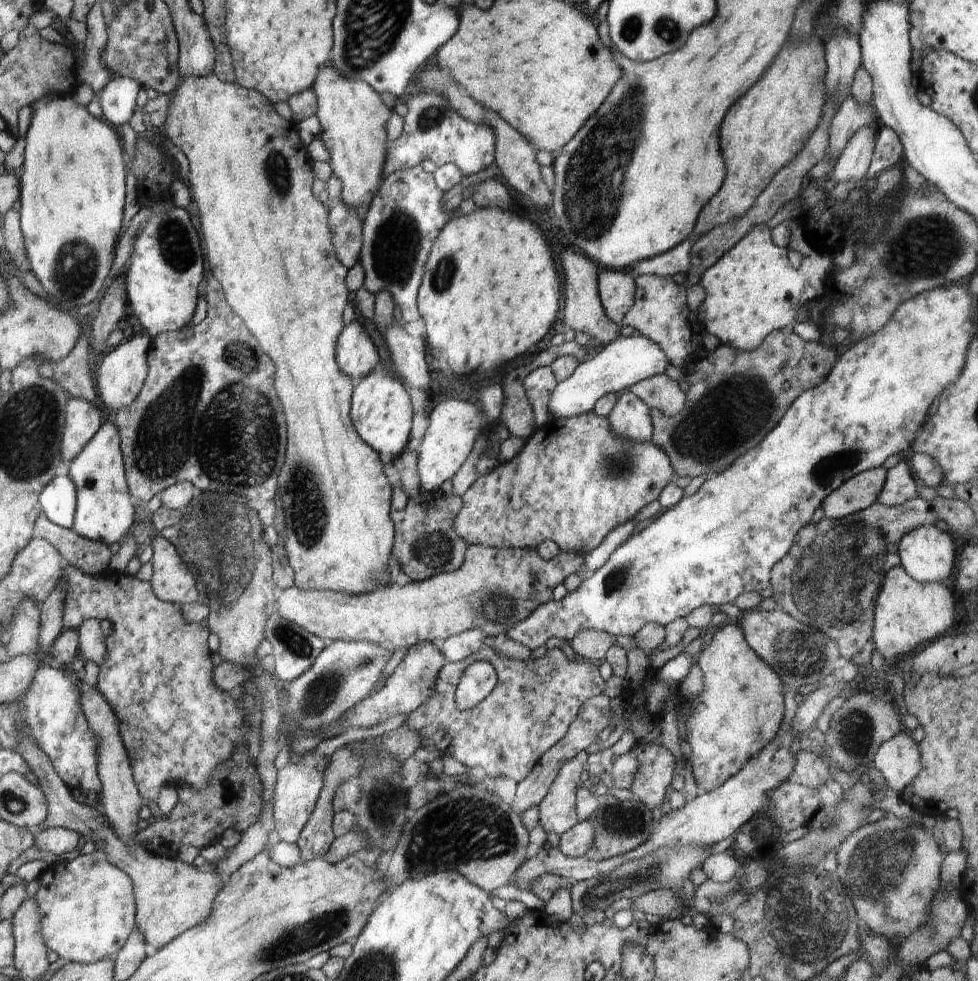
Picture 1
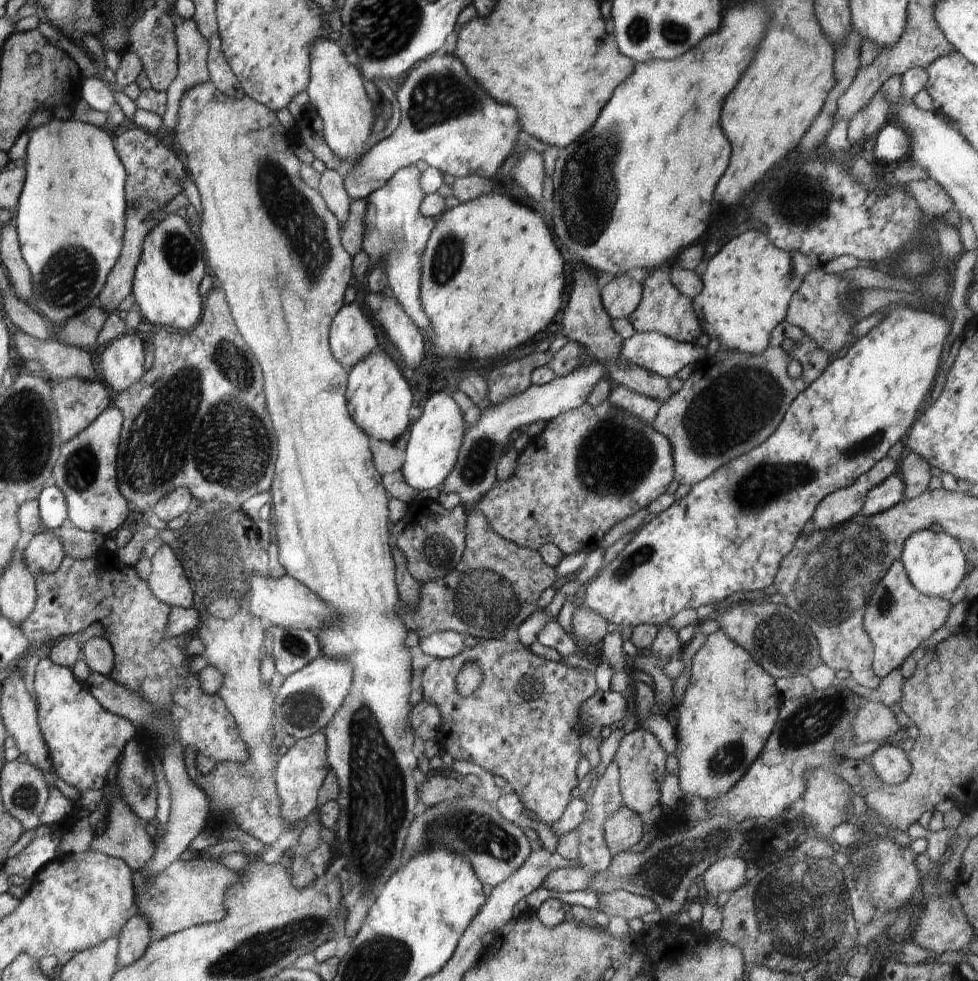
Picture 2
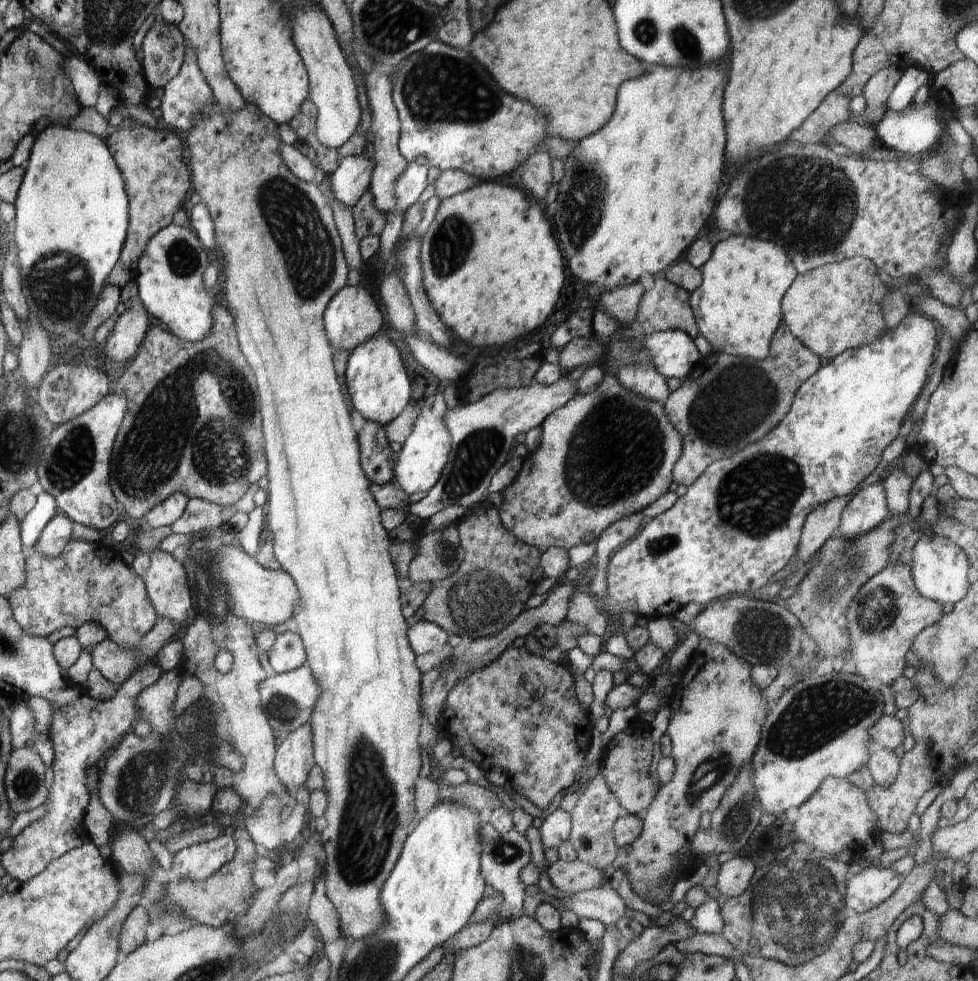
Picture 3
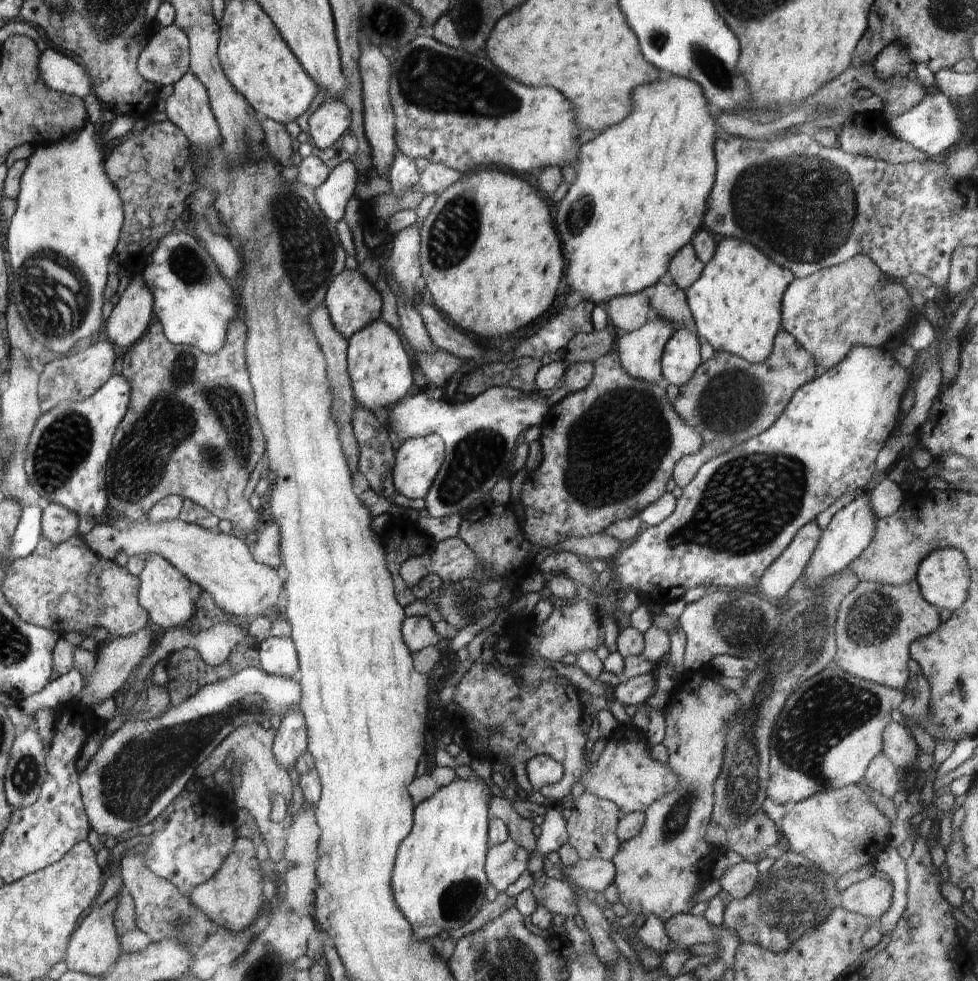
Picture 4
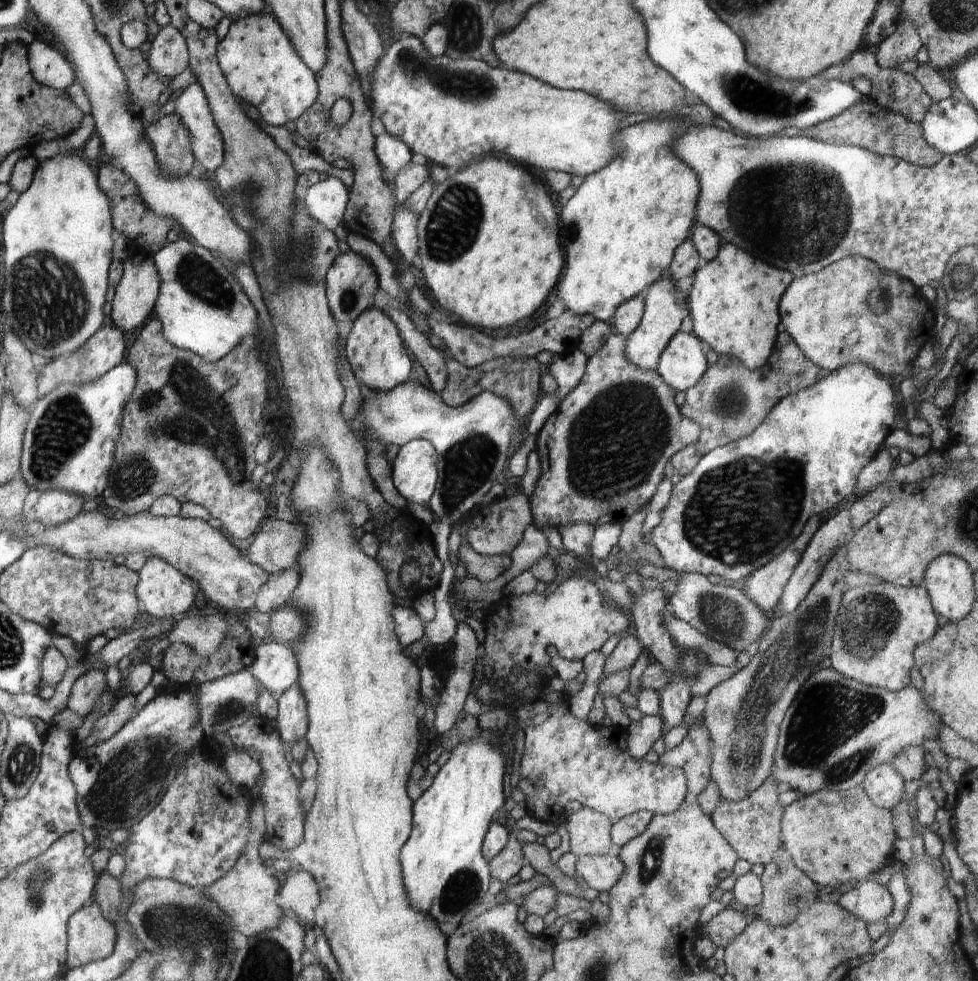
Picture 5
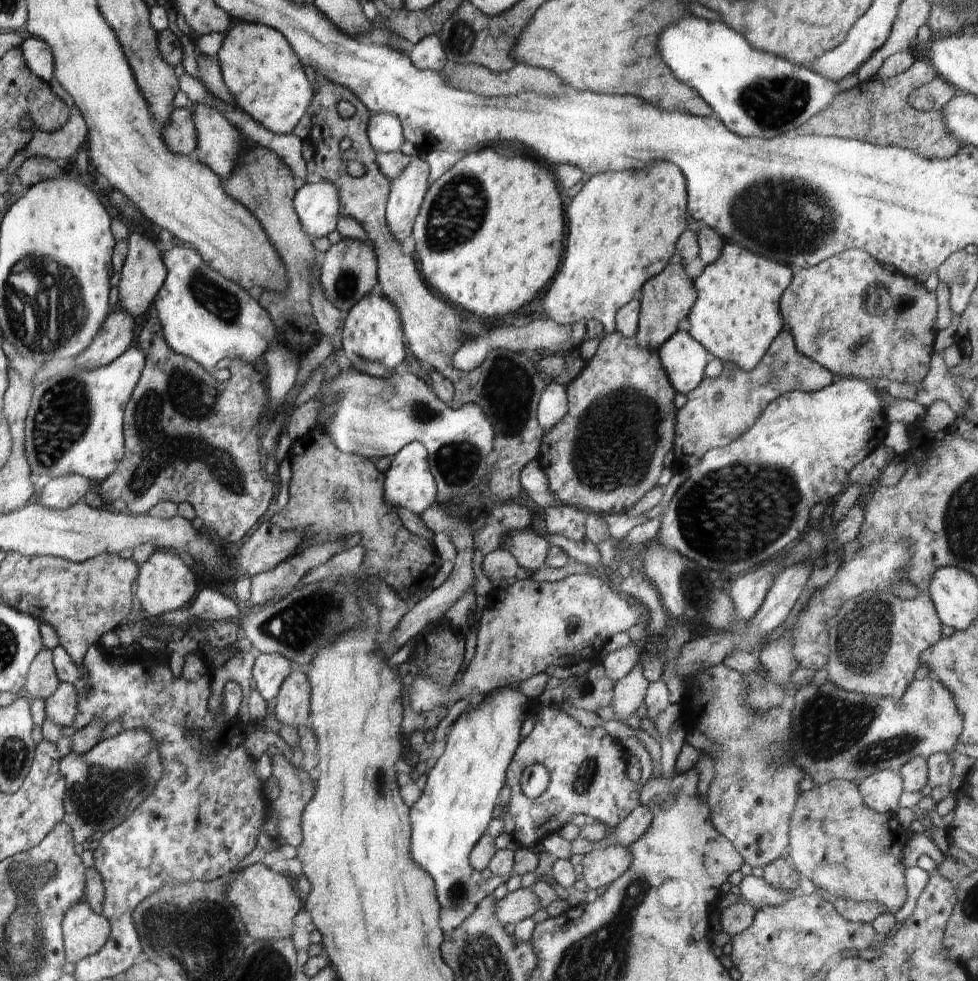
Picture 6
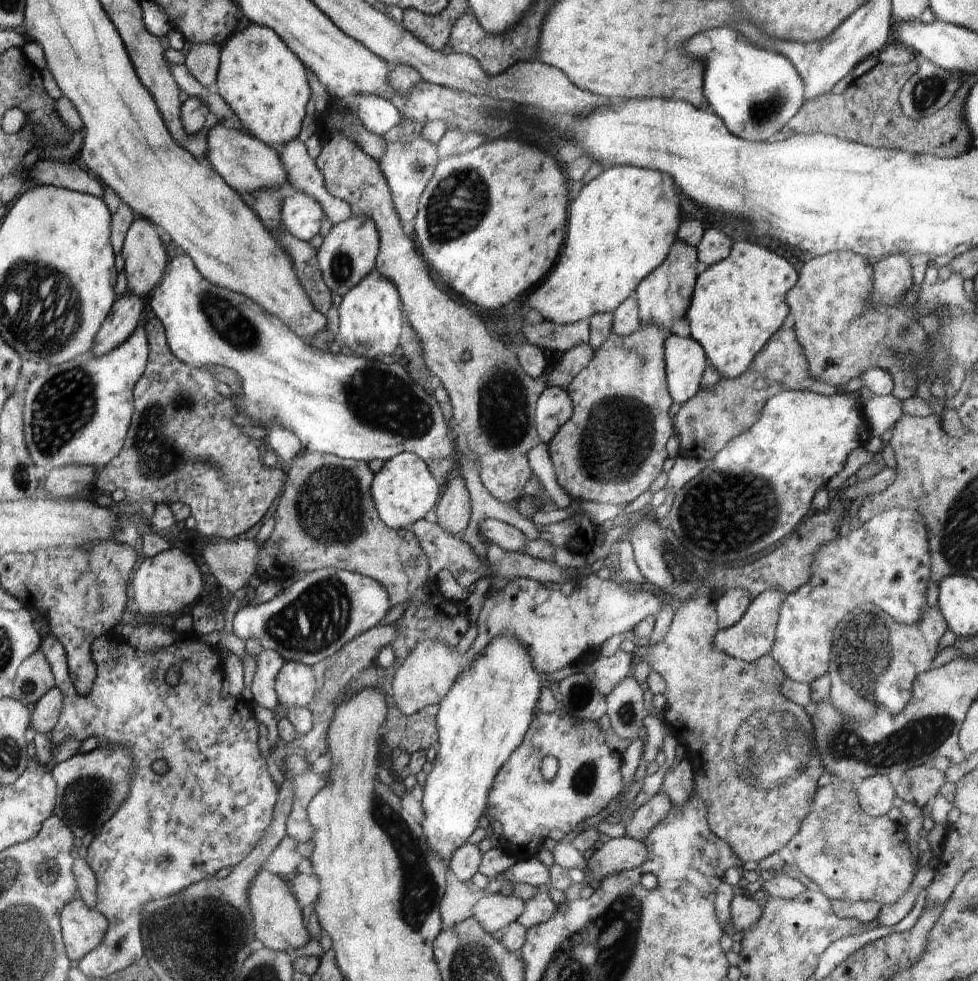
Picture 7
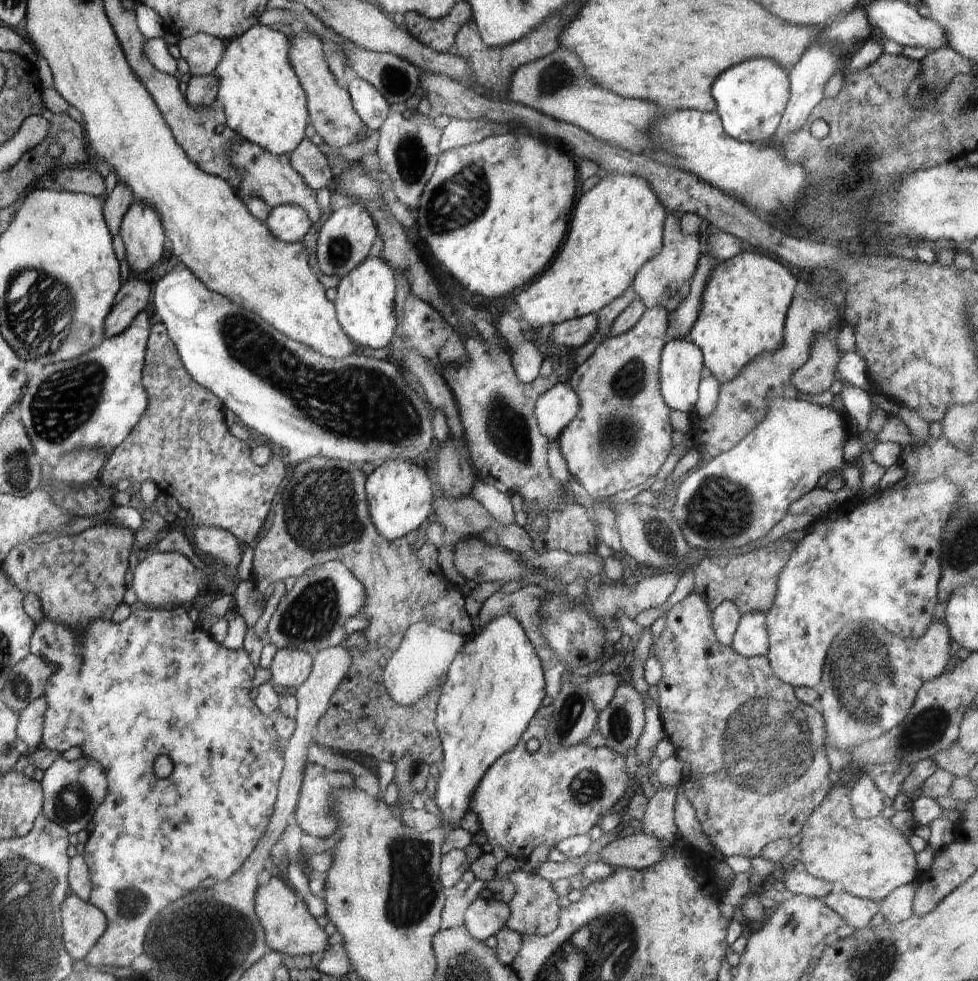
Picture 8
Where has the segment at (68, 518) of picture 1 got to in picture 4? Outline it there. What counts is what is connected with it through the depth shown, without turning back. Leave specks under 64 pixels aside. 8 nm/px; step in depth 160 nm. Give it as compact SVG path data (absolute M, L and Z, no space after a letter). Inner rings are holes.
M40 506L24 507L23 516L19 518L15 534L9 547L9 560L21 559L34 552L41 536L43 510Z

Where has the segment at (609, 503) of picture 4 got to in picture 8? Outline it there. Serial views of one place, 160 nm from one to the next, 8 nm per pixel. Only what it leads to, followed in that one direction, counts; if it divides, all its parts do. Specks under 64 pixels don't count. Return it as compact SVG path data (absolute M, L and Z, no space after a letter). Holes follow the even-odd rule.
M655 306L651 309L645 309L642 318L630 329L628 332L622 333L621 335L612 335L610 338L605 338L596 347L594 354L589 356L584 362L581 362L575 371L569 376L567 380L568 386L577 394L579 398L579 409L574 415L574 418L565 426L557 438L558 448L560 449L560 454L566 462L566 468L568 472L579 482L584 488L590 492L590 496L599 504L604 498L611 498L615 496L617 492L622 492L629 488L634 488L634 486L640 486L644 484L650 476L656 475L661 466L666 462L668 455L673 449L672 446L672 432L675 430L670 425L668 405L664 402L661 386L659 381L659 366L661 361L661 352L664 345L667 343L668 339L668 312L664 307Z

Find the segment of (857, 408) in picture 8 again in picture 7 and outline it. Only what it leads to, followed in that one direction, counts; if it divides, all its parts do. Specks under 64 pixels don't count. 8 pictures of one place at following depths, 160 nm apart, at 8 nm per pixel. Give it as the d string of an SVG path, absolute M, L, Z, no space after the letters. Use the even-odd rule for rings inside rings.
M876 395L869 400L860 400L861 408L868 420L872 436L882 436L886 430L901 420L903 401L892 395Z

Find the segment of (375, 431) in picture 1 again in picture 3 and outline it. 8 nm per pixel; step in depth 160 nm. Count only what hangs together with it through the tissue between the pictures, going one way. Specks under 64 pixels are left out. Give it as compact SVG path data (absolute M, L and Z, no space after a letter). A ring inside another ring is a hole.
M378 333L376 337L351 350L349 355L343 384L352 403L352 409L358 410L367 421L385 427L404 410L410 398L410 380L400 352L386 336Z

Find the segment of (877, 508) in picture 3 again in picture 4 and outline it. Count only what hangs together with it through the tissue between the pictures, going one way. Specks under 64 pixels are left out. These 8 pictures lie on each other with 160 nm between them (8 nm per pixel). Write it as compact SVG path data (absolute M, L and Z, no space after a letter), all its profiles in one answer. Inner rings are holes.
M867 493L856 496L848 505L834 514L809 560L810 565L807 572L804 572L804 575L808 578L807 586L816 588L822 582L826 582L826 577L848 568L849 564L856 560L860 553L872 542L876 520L878 518L875 518Z

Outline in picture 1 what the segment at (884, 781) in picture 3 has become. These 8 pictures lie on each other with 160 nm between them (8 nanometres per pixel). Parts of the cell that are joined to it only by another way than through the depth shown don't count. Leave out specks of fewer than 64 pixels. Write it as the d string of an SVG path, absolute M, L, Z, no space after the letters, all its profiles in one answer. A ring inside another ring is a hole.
M900 732L880 745L872 766L880 770L890 793L899 795L919 776L922 768L919 746L911 736Z

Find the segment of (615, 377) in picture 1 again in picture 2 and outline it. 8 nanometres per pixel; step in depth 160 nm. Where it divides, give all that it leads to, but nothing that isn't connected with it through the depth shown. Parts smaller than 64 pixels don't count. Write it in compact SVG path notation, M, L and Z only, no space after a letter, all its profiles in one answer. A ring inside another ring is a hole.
M633 332L625 338L619 356L664 378L675 377L688 364L696 364L706 356L706 348L699 344L676 342L662 332ZM597 361L588 366L580 366L570 374L554 377L545 385L530 385L524 392L518 393L502 404L490 405L482 409L480 421L474 428L468 428L459 448L456 466L446 477L445 490L440 494L444 500L450 492L456 492L461 504L475 503L497 480L497 464L512 440L509 437L516 429L525 431L536 421L552 420L561 412L580 408L587 402L588 395L597 382L608 377L607 364Z

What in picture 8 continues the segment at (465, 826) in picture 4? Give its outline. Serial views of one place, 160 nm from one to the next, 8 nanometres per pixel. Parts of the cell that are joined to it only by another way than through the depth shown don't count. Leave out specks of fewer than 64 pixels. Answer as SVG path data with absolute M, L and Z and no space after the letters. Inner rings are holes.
M510 615L493 618L472 634L460 653L453 658L447 679L443 682L436 711L435 725L443 748L443 757L434 800L442 812L441 826L462 829L460 823L471 810L473 793L485 772L500 758L516 747L533 716L546 696L544 666L528 640L522 625Z

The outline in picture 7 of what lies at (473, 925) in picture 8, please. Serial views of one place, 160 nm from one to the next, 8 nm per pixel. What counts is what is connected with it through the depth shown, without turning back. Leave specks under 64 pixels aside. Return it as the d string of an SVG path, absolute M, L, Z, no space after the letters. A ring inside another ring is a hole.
M502 893L481 894L479 901L474 905L472 918L493 934L516 921L524 909L523 898L505 896Z

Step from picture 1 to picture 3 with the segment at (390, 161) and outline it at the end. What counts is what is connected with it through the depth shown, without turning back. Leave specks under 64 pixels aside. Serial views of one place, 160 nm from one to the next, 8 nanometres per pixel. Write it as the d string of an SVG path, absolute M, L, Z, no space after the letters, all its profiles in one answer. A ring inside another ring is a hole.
M440 40L432 41L424 50L409 54L400 61L400 66L396 81L392 82L391 95L401 122L399 151L408 163L424 156L428 159L428 167L436 166L442 171L463 170L480 180L494 180L518 170L521 162L536 151L546 137L542 114L530 102L518 100L500 90L470 54L464 54L456 47ZM347 155L338 160L337 169L330 175L335 197L352 208L364 192L369 190L373 175L374 158Z

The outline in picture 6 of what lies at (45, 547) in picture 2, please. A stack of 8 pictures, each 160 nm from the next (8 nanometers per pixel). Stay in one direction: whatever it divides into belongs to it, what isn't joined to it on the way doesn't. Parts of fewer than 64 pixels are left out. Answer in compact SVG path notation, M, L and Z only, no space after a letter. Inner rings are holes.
M77 474L51 478L41 489L39 503L47 509L68 509L90 491L90 481Z

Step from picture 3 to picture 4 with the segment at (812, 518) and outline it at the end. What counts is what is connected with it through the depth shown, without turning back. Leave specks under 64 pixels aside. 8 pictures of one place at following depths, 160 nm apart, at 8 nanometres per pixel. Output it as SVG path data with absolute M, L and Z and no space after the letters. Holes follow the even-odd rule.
M816 519L806 523L794 535L788 548L766 569L758 586L760 586L764 596L768 599L770 598L770 602L779 600L787 603L788 590L790 590L790 588L794 586L794 582L804 574L804 566L808 564L813 552L816 550L822 533L823 530L820 529Z

